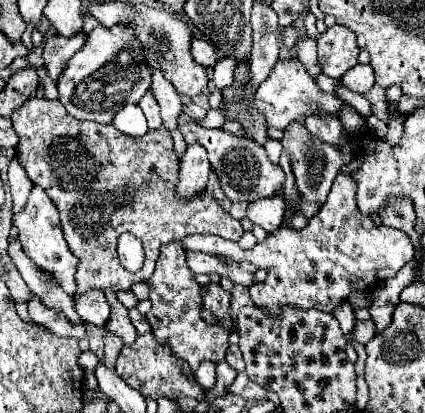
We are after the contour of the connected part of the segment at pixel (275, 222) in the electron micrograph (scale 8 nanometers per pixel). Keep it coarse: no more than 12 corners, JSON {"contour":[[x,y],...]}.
{"contour":[[280,196],[254,200],[246,216],[266,232],[282,228]]}

